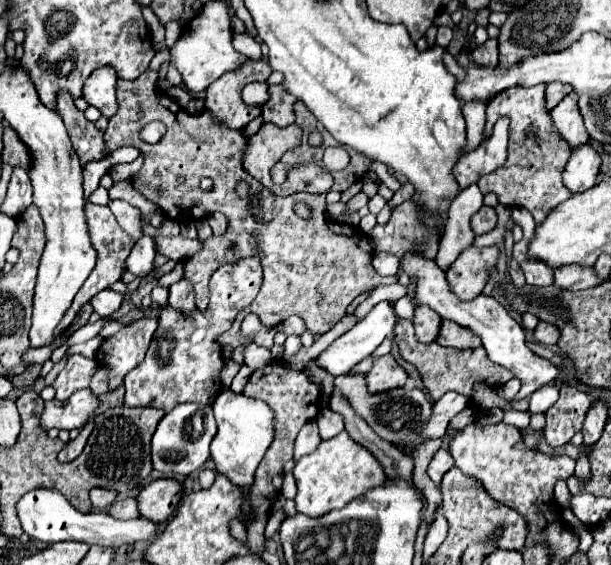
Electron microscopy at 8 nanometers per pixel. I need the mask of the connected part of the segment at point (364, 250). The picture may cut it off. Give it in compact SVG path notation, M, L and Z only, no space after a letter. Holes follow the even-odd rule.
M145 70L137 80L117 80L117 104L119 110L103 134L105 154L123 146L135 146L145 156L141 170L131 178L133 188L157 204L169 220L181 220L191 214L199 220L214 212L223 212L229 218L231 228L225 236L203 240L201 250L185 260L185 278L195 286L197 308L207 308L209 278L221 264L235 262L243 256L259 256L263 264L263 286L257 298L235 318L233 326L219 336L219 344L231 348L231 360L243 364L243 350L251 344L251 338L241 336L245 314L257 314L263 326L277 326L297 314L305 320L307 330L317 336L331 330L347 314L347 306L359 292L373 288L375 280L381 280L371 264L373 246L367 234L361 234L357 226L331 222L325 216L325 194L279 198L269 192L241 166L241 154L247 146L241 130L217 126L207 110L197 116L187 114L173 98L157 88L157 70ZM153 120L165 122L167 134L159 144L145 144L139 132ZM179 176L185 178L183 184L177 182ZM205 176L213 180L211 190L199 188L199 180ZM239 182L249 184L249 192L243 198L235 192ZM299 200L311 204L311 220L303 220L293 212L293 204Z

